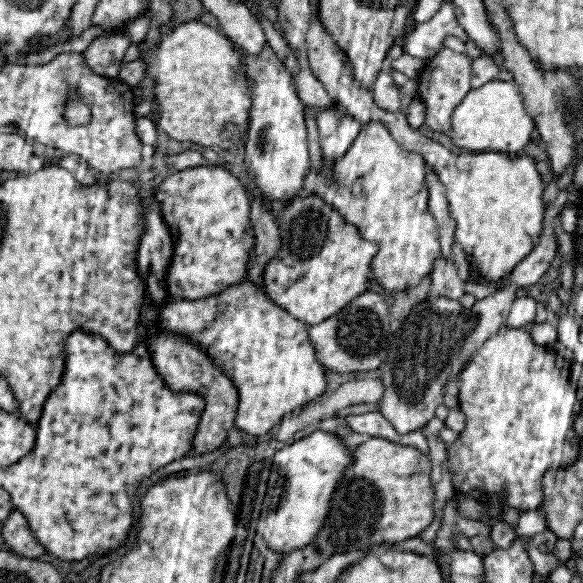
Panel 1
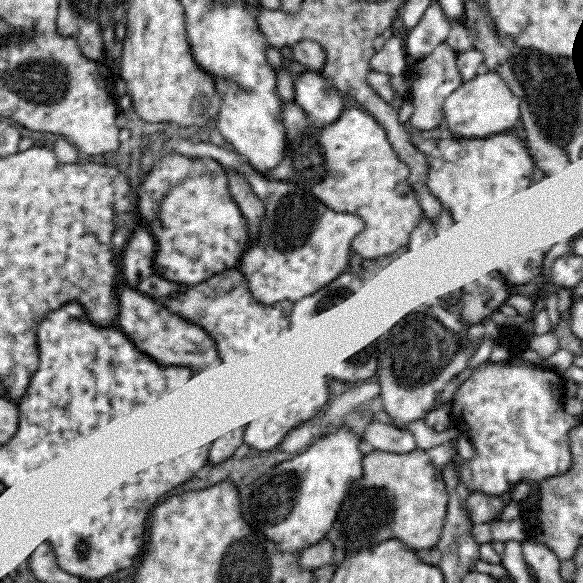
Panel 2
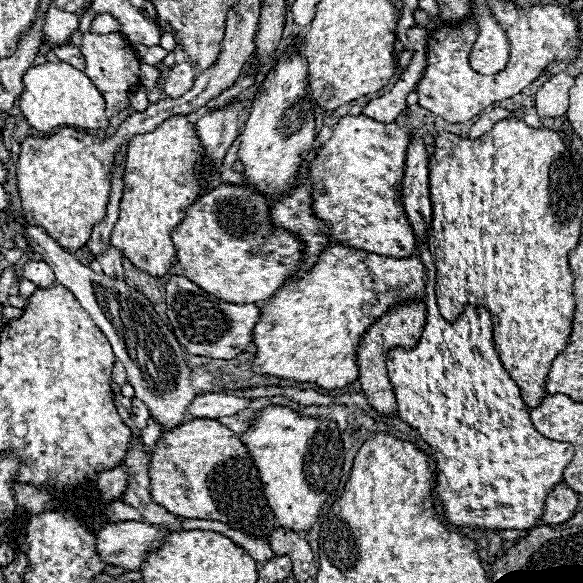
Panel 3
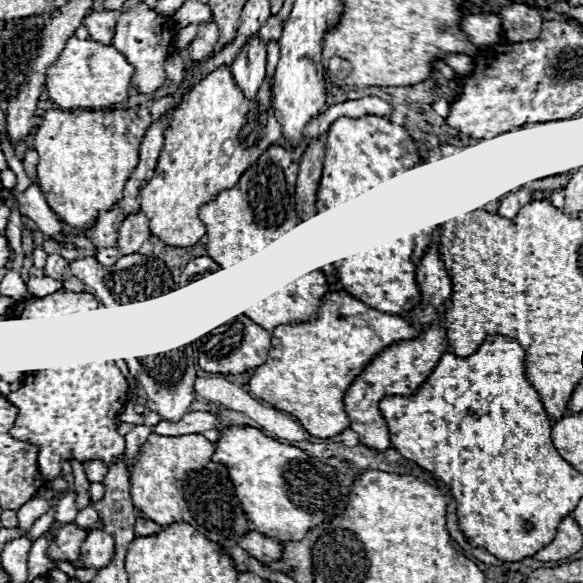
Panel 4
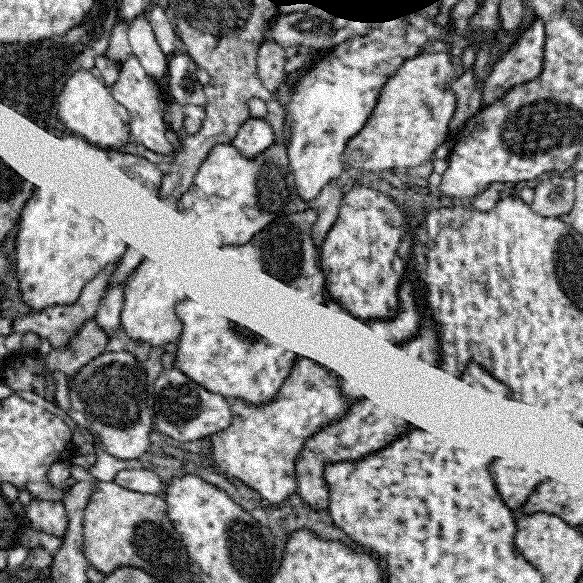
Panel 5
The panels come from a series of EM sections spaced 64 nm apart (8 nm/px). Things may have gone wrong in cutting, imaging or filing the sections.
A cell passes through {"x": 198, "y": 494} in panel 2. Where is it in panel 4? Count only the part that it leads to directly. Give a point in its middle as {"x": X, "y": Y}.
{"x": 391, "y": 582}

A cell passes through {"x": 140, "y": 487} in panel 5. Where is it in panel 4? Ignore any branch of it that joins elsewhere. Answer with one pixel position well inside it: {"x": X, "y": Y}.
{"x": 193, "y": 422}

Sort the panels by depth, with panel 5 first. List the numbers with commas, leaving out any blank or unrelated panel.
5, 2, 4, 1, 3

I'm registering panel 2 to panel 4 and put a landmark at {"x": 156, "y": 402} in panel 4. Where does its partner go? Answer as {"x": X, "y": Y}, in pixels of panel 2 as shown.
{"x": 420, "y": 414}

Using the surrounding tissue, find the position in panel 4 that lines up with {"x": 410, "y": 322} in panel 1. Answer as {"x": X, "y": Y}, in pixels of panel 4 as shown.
{"x": 159, "y": 280}

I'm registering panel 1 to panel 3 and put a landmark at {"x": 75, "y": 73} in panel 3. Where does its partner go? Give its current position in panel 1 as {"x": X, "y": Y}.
{"x": 479, "y": 93}

